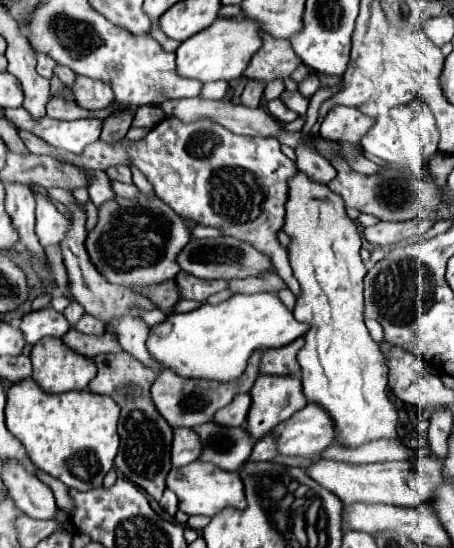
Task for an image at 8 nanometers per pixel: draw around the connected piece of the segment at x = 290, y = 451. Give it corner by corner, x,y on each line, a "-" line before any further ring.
307,403
307,407
281,421
275,433
279,435
279,451
283,455
319,457
323,449
337,441
333,419
315,403

